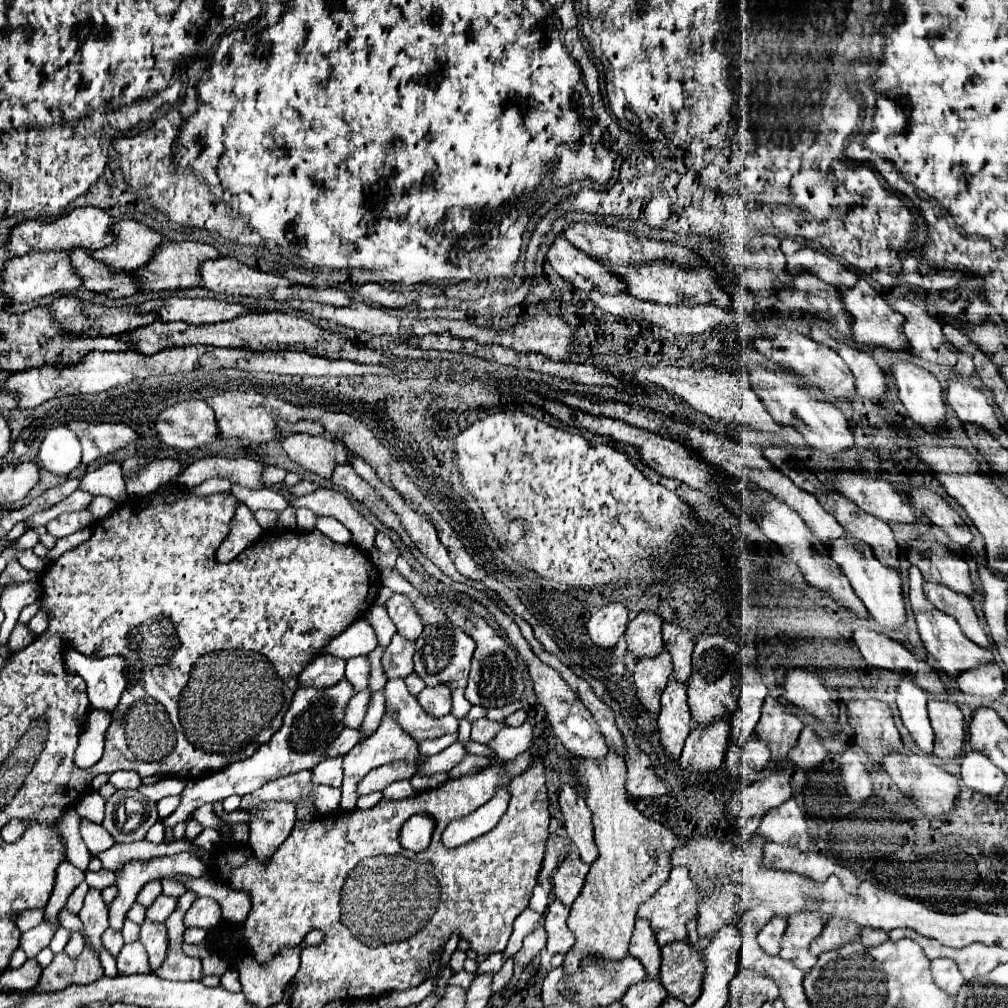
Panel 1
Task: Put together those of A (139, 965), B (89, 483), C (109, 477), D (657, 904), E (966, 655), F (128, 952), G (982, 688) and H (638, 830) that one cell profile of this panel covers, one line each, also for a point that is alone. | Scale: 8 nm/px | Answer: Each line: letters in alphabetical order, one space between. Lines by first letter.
A F
B C
D
E
G
H

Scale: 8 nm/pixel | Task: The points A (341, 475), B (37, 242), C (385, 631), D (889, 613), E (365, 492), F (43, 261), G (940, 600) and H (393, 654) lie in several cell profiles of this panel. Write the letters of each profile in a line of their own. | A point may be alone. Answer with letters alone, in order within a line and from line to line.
A E
B
C
D
F
G
H

